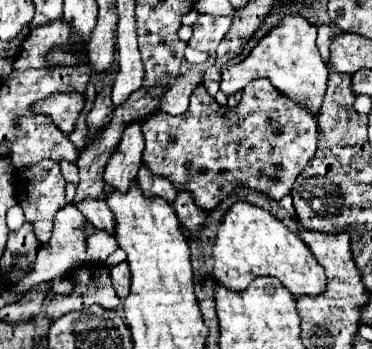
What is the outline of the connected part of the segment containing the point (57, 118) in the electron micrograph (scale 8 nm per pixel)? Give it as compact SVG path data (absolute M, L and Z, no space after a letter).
M51 95L37 107L37 111L45 111L57 123L63 133L73 133L77 119L85 107L85 95Z

